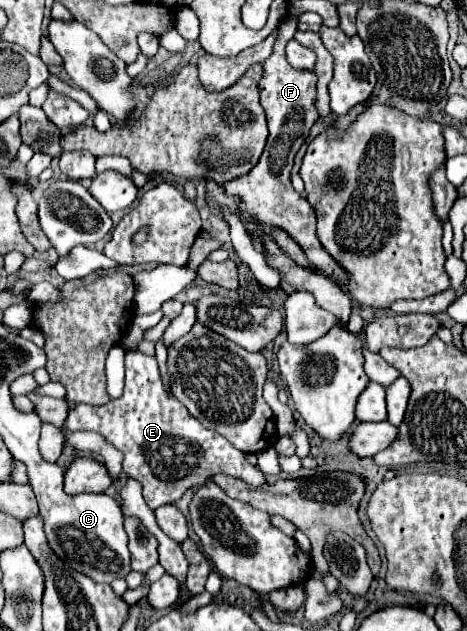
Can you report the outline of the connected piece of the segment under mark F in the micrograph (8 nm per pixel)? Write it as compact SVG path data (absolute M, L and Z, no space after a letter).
M287 17L279 25L279 37L275 41L271 57L267 57L263 63L263 77L259 81L259 91L261 91L261 105L267 113L267 123L269 123L269 139L265 151L259 163L255 165L255 169L251 169L245 177L237 177L225 183L225 189L227 193L241 197L241 205L247 205L245 209L249 209L249 213L255 213L259 221L283 229L303 249L311 265L321 269L325 275L337 277L337 283L341 287L347 287L349 273L341 265L337 265L337 261L329 253L325 253L323 245L319 243L315 209L309 205L307 199L303 199L293 189L289 179L295 153L309 137L309 129L313 127L313 123L319 119L319 111L315 107L317 75L313 71L293 69L285 55L285 45L293 39L295 31L297 31L297 17Z

